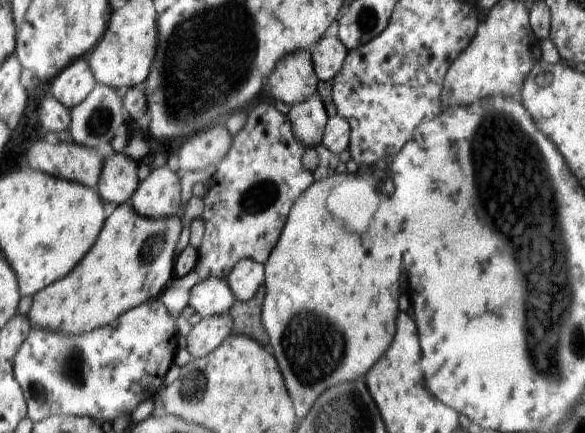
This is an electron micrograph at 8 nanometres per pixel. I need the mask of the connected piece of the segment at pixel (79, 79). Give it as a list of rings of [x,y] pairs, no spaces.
[[[79,58],[51,81],[51,94],[72,112],[77,104],[81,104],[89,96],[95,85],[95,77],[88,61]]]

